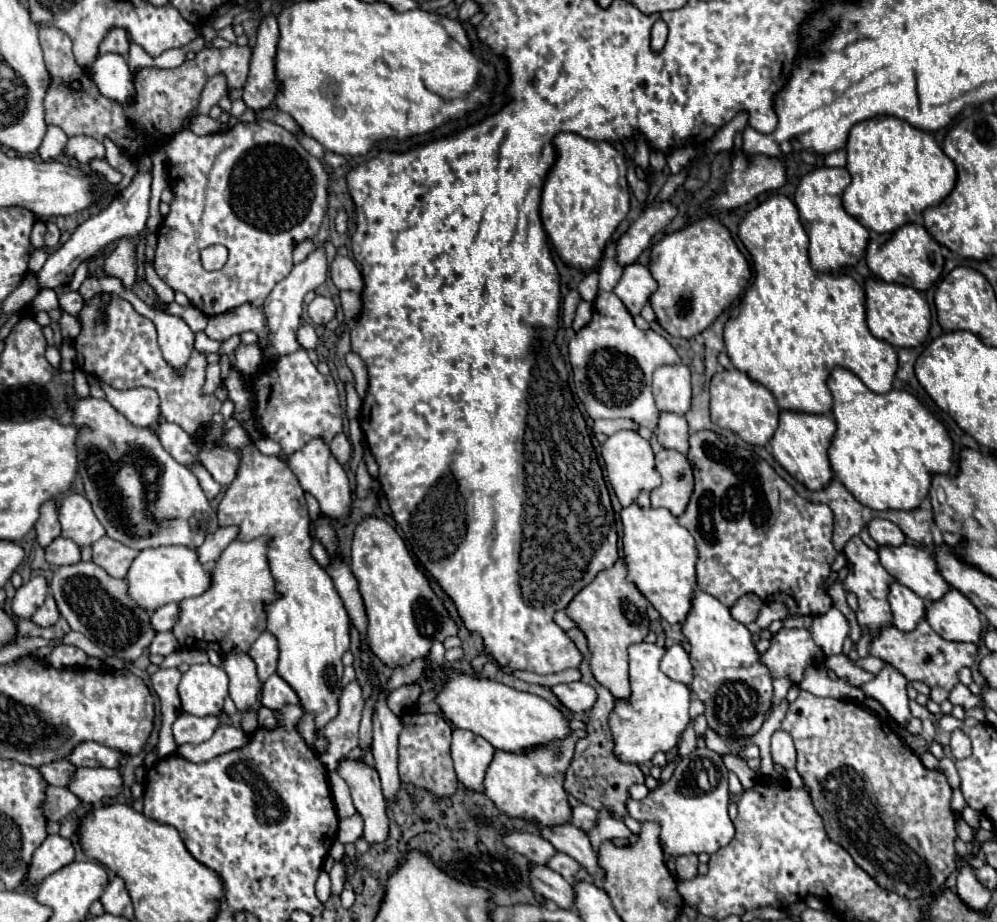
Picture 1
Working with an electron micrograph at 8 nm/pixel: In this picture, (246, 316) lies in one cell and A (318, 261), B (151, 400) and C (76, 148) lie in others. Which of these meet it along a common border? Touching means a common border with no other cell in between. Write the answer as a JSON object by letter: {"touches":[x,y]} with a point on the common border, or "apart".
{"A":{"touches":[268,327]},"B":"apart","C":"apart"}

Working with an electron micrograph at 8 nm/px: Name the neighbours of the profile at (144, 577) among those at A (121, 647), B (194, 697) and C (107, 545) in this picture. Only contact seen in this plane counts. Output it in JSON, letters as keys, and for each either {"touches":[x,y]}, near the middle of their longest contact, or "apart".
{"A":{"touches":[133,598]},"B":"apart","C":{"touches":[131,564]}}

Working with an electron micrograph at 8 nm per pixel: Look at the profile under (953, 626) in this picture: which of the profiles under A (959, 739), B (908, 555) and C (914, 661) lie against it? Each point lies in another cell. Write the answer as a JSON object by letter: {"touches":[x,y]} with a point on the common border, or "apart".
{"A":"apart","B":{"touches":[939,598]},"C":{"touches":[947,638]}}

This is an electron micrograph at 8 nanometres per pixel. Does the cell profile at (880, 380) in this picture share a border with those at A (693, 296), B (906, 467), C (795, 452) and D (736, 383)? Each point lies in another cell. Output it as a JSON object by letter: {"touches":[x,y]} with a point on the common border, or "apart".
{"A":{"touches":[750,281]},"B":{"touches":[858,378]},"C":{"touches":[806,412]},"D":{"touches":[760,384]}}

